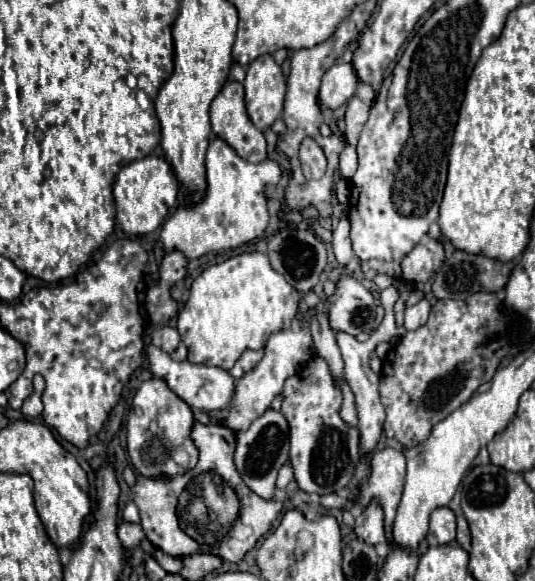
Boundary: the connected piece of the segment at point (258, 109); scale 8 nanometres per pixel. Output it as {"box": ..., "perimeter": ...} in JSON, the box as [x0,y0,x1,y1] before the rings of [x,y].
{"box":[244,56,286,130],"perimeter":[[[260,56],[248,66],[244,88],[248,90],[246,110],[252,124],[260,130],[272,126],[282,114],[286,94],[286,78],[272,56]]]}

